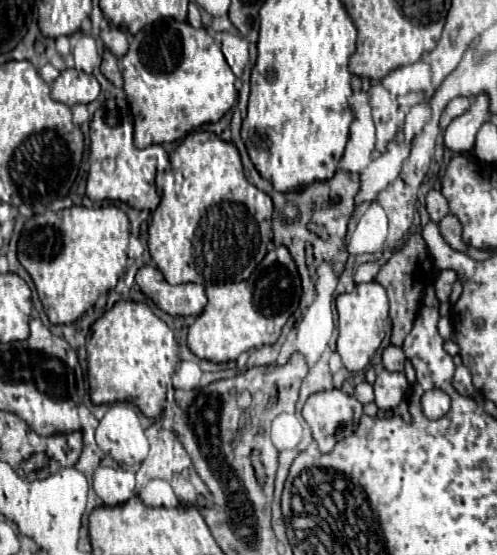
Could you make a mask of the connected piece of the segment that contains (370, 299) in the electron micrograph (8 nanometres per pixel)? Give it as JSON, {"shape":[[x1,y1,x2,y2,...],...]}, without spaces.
{"shape":[[361,283,355,285,351,293,343,293,335,299,337,305,337,329,339,329,339,339,337,339,337,353,343,359,343,365,349,371,363,371,369,365,369,359,373,353,379,349,385,331,391,329,391,319,389,319,389,303,387,303,387,293,385,289,377,283]]}

